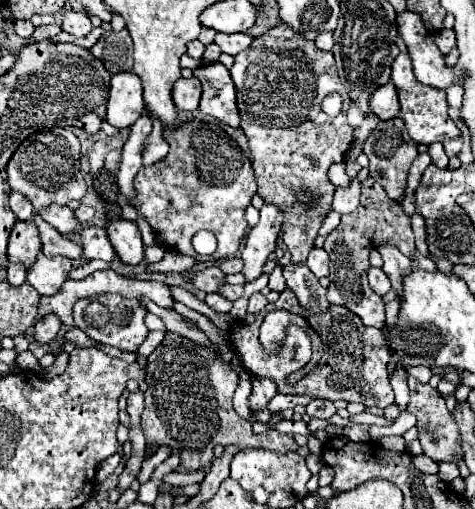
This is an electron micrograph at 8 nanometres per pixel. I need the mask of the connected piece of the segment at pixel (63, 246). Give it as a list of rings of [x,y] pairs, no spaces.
[[[34,217],[34,223],[40,231],[40,239],[44,241],[44,255],[64,255],[68,259],[80,259],[80,245],[56,233],[54,227],[48,227],[40,217]]]

